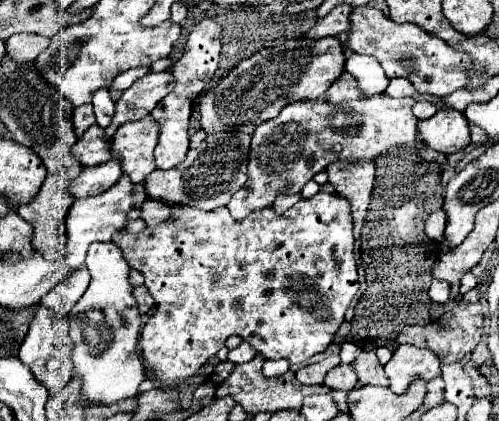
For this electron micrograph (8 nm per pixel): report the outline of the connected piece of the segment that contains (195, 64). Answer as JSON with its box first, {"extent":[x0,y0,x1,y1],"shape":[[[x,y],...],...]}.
{"extent":[151,18,221,170],"shape":[[[203,18],[201,22],[197,22],[191,28],[185,52],[173,66],[173,76],[175,76],[173,92],[167,94],[151,112],[151,116],[155,118],[155,122],[161,128],[159,144],[155,148],[157,168],[169,170],[169,168],[175,168],[177,164],[181,164],[185,160],[185,154],[189,150],[189,116],[191,116],[191,106],[193,106],[193,100],[211,82],[211,78],[213,78],[213,74],[215,74],[215,70],[219,66],[219,58],[221,58],[221,26],[215,20],[211,20],[211,18]]]}

